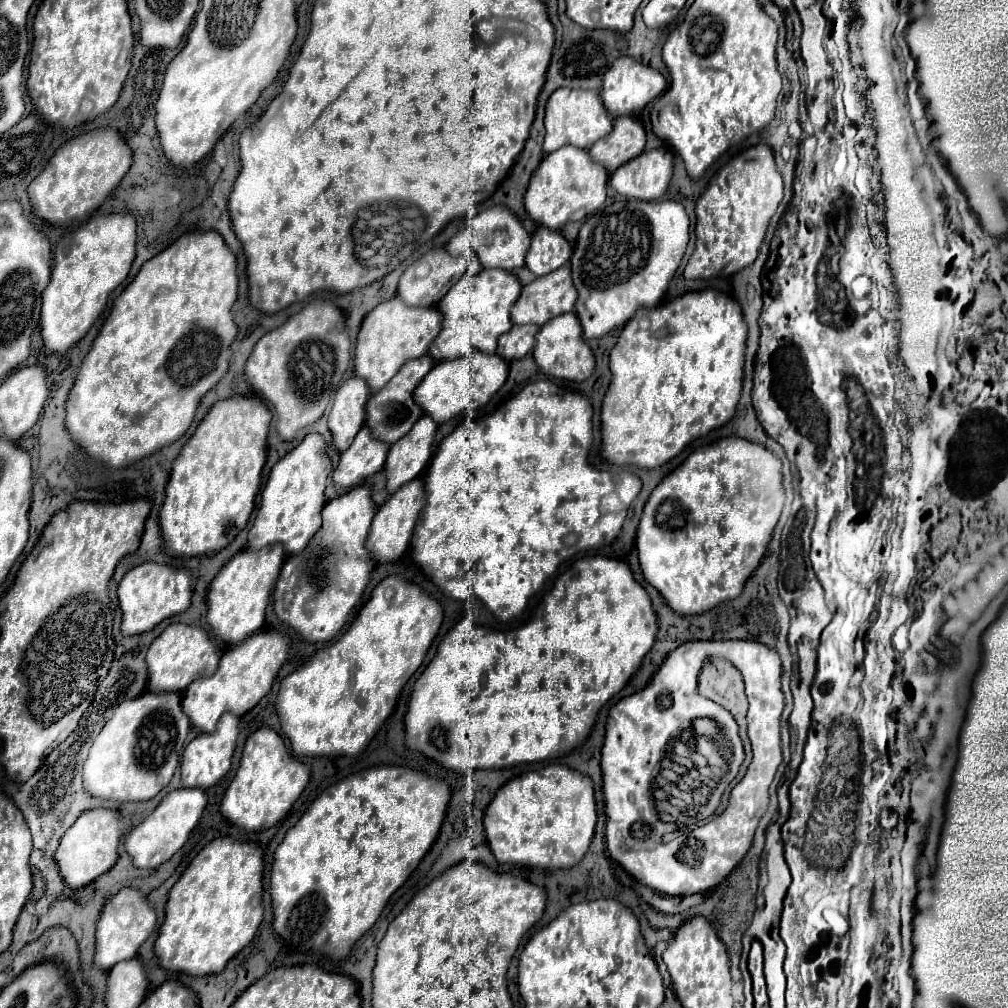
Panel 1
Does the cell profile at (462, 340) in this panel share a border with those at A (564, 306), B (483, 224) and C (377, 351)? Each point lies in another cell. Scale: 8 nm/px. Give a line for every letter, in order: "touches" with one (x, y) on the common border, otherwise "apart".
A: touches (513, 305)
B: touches (498, 268)
C: touches (439, 331)

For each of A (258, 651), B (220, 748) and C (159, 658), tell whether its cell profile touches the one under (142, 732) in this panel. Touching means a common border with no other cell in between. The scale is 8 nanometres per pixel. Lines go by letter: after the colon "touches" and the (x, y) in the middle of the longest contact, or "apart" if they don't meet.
A: touches (185, 712)
B: touches (180, 755)
C: touches (163, 692)

